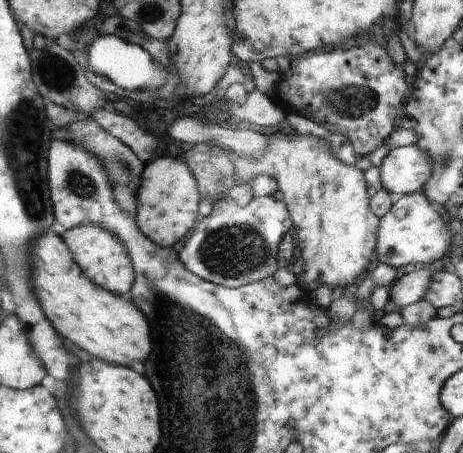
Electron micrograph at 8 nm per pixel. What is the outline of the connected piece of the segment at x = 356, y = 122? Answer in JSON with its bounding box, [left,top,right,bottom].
[272,40,408,155]

